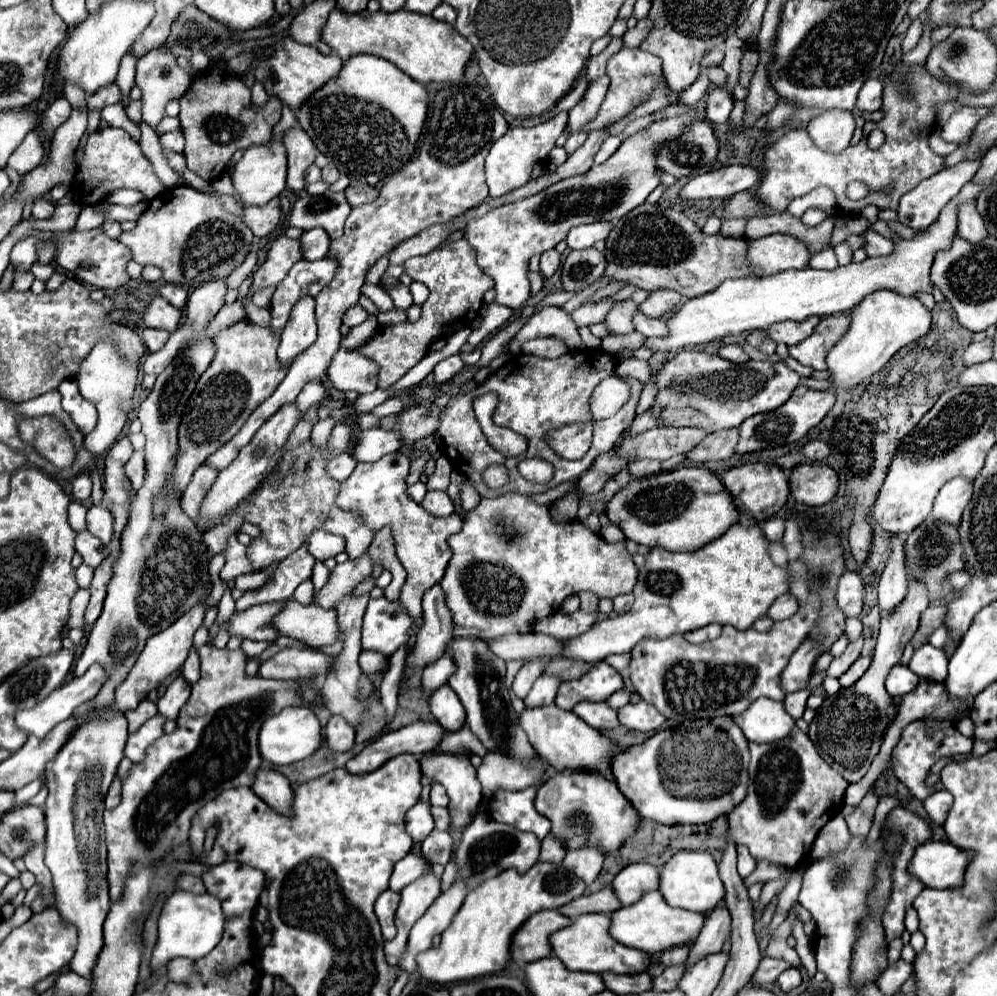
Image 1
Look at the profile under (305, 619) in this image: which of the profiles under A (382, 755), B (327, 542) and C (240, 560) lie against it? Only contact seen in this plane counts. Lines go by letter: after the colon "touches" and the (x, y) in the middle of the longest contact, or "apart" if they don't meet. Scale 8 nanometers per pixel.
A: apart
B: apart
C: apart

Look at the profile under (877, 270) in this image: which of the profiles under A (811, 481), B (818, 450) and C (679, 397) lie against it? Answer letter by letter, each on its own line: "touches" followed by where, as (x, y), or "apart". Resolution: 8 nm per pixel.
A: apart
B: apart
C: touches (690, 347)

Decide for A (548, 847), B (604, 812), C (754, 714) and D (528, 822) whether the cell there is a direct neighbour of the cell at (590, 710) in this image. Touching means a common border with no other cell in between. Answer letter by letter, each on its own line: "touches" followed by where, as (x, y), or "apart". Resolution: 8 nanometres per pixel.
A: apart
B: apart
C: apart
D: apart

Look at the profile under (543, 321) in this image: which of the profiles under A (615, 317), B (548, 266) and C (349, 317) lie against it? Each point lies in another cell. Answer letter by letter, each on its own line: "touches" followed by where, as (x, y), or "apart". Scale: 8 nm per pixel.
A: apart
B: apart
C: apart

